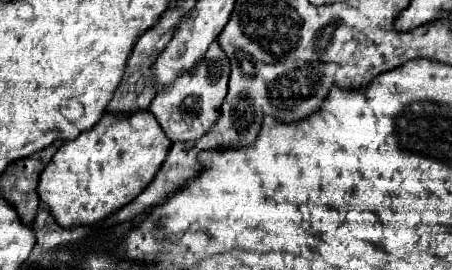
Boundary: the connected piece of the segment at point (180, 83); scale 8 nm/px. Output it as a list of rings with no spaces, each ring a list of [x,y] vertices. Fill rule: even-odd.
[[[215,41],[207,49],[203,61],[197,63],[197,69],[191,69],[189,73],[181,75],[173,83],[173,89],[165,89],[165,93],[155,95],[155,99],[149,105],[149,111],[157,117],[159,125],[163,127],[163,131],[171,141],[197,141],[211,129],[211,125],[219,117],[221,103],[227,95],[229,71],[231,71],[229,59]]]

